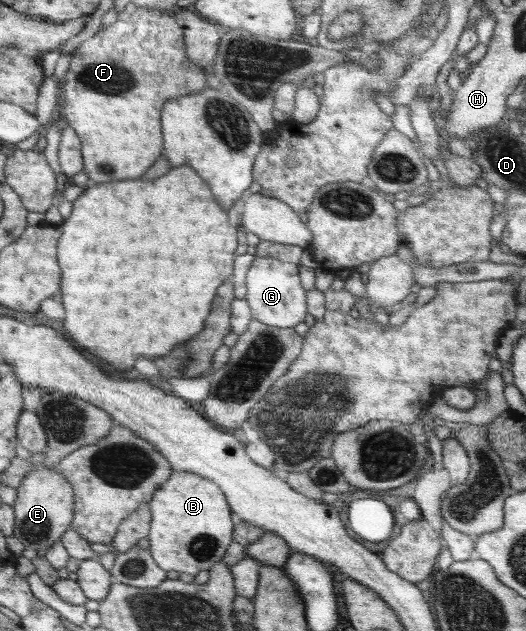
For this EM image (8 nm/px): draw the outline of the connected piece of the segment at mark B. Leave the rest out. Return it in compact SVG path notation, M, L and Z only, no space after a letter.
M174 471L147 504L152 513L149 551L158 567L196 576L223 559L233 541L234 523L225 495L216 483L195 473Z

